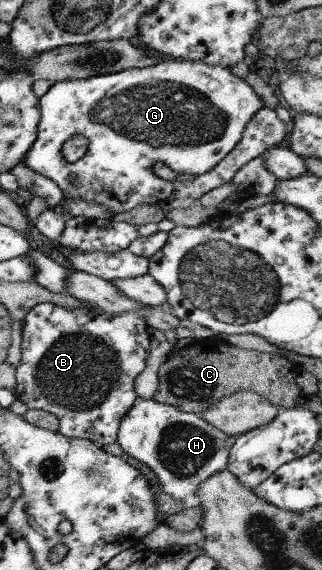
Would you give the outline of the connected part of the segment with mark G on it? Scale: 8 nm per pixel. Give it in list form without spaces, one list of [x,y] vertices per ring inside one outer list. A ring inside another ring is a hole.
[[[162,58],[161,61],[147,68],[132,68],[113,74],[102,74],[79,80],[62,80],[50,85],[49,90],[38,98],[38,125],[35,142],[29,147],[24,162],[35,173],[53,181],[60,190],[62,197],[67,200],[93,201],[103,210],[110,212],[111,216],[129,211],[137,205],[162,205],[165,206],[174,193],[174,184],[152,173],[152,165],[155,163],[165,164],[180,177],[199,176],[210,171],[237,143],[242,137],[242,131],[249,119],[262,107],[262,102],[256,97],[253,90],[246,85],[243,79],[231,75],[229,68],[219,65],[208,65],[196,60],[185,60],[180,58]],[[74,136],[79,136],[84,141],[84,152],[82,157],[74,163],[67,162],[62,155],[63,145]]]

